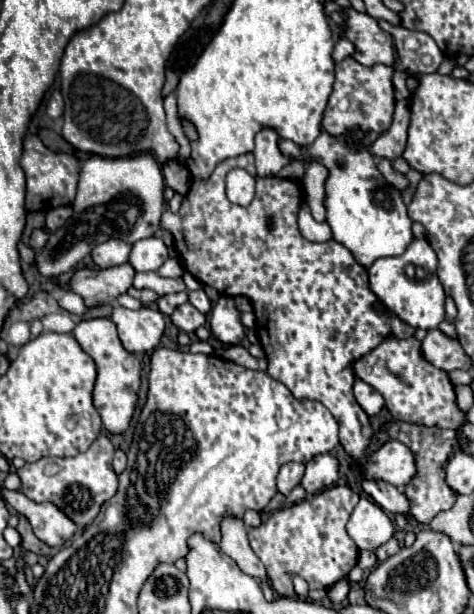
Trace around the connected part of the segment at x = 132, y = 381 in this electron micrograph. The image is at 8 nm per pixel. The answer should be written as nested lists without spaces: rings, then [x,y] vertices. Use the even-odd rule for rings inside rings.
[[[89,318],[89,320],[81,320],[75,328],[73,328],[73,336],[79,342],[79,346],[93,358],[95,366],[97,366],[97,382],[93,388],[93,404],[97,408],[97,412],[101,414],[103,426],[113,432],[125,432],[133,410],[135,410],[135,402],[137,402],[137,392],[139,392],[139,372],[141,366],[137,362],[137,358],[127,352],[117,336],[117,328],[109,318]]]

